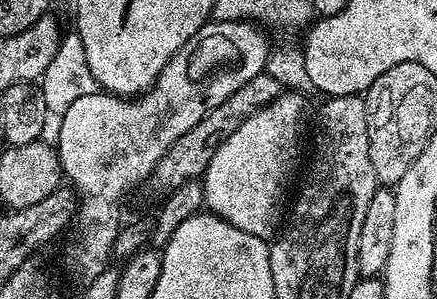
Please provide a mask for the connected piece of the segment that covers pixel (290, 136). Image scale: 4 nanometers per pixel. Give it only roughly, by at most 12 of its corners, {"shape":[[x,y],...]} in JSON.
{"shape":[[282,91],[211,154],[205,208],[269,242],[306,97]]}

